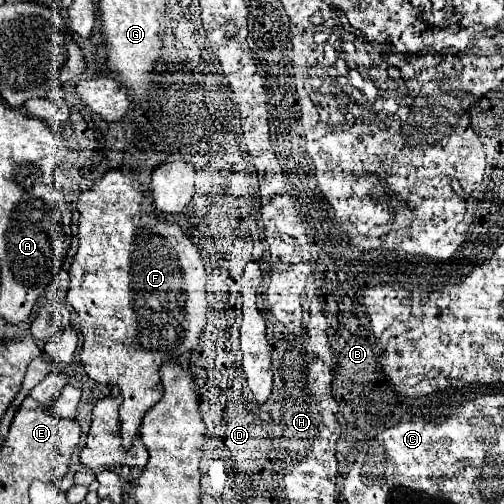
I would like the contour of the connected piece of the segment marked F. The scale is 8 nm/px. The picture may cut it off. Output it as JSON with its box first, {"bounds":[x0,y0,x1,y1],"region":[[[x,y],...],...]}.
{"bounds":[67,171,210,449],"region":[[[108,171],[98,183],[78,197],[80,249],[70,267],[67,292],[67,299],[78,315],[82,333],[80,359],[86,375],[94,381],[116,381],[114,387],[120,389],[120,427],[122,445],[126,449],[130,449],[138,437],[144,413],[162,399],[162,383],[158,377],[160,365],[170,359],[190,357],[192,349],[200,347],[200,335],[210,313],[208,297],[204,297],[206,267],[200,251],[186,237],[180,225],[156,219],[142,209],[146,191],[148,189],[132,175],[124,175],[124,171]]]}

